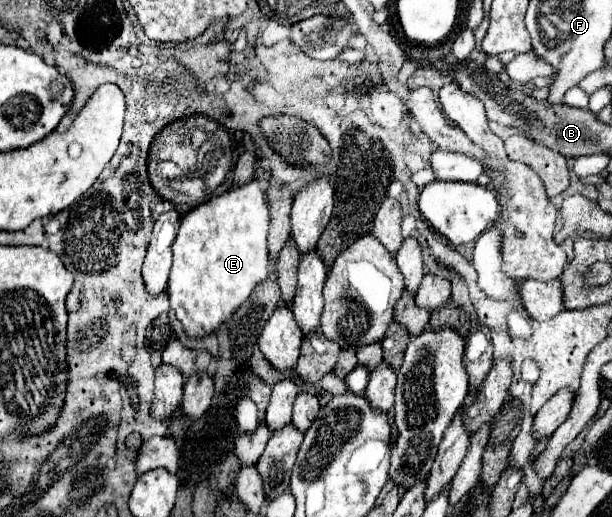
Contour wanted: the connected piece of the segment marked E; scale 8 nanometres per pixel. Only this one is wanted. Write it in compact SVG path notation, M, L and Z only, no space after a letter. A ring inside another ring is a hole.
M258 178L232 186L218 198L212 198L182 216L172 246L174 262L168 280L168 296L170 306L188 336L198 338L216 332L218 326L230 320L240 304L252 294L256 284L266 280L268 226L268 200Z

